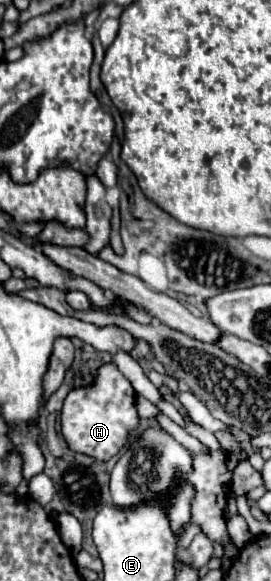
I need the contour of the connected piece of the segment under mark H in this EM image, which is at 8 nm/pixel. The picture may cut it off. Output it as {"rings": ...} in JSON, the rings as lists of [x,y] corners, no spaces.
{"rings":[[[114,363],[100,367],[90,387],[70,391],[62,407],[62,433],[68,447],[72,451],[92,455],[100,461],[108,461],[110,457],[114,457],[120,447],[126,445],[126,435],[136,429],[136,425],[138,415],[132,385]]]}

